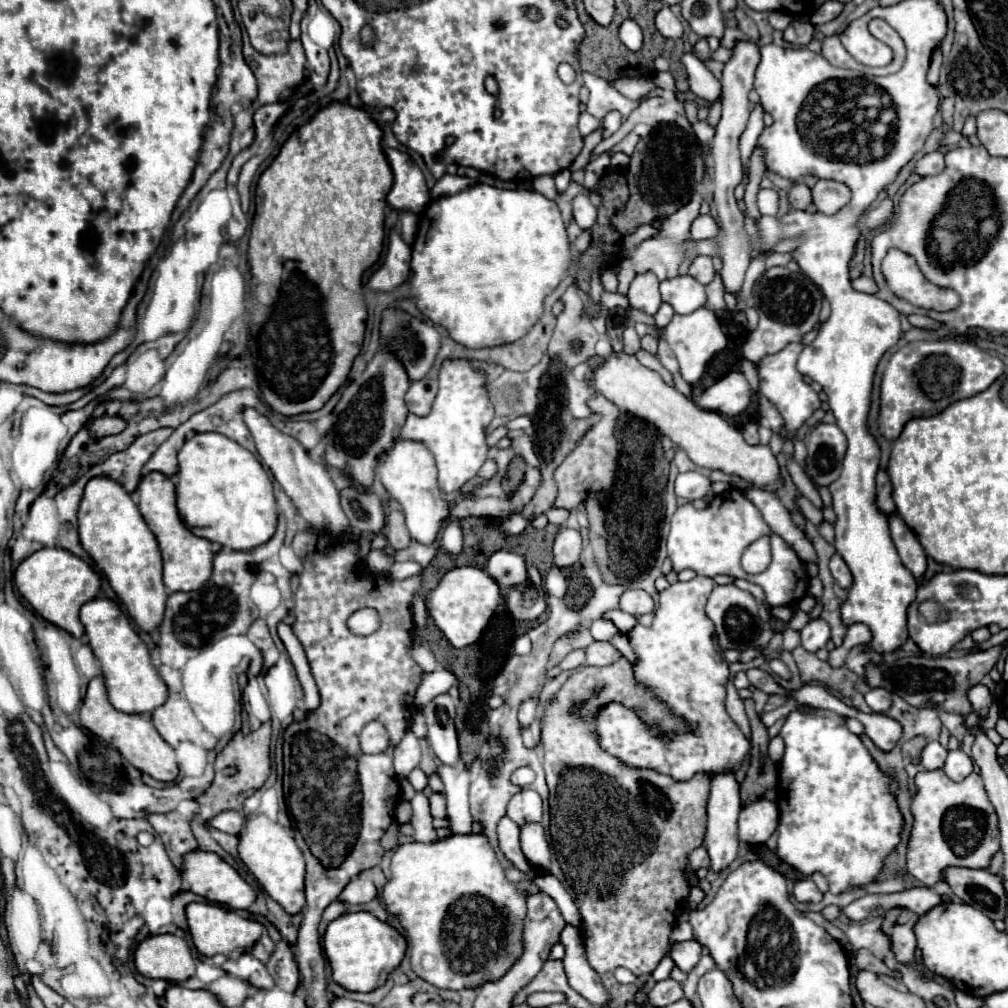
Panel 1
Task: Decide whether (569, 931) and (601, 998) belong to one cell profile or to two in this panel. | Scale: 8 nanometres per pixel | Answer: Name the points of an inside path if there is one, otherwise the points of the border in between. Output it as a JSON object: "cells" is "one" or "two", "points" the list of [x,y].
{"cells":"one","points":[[578,970]]}

